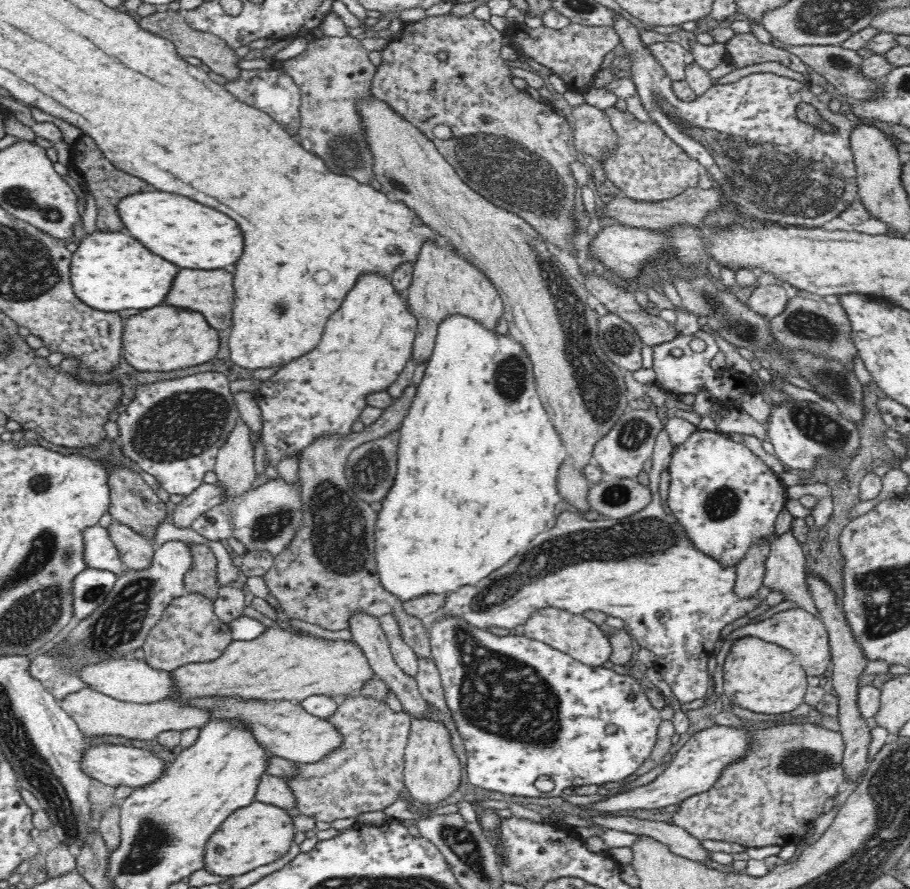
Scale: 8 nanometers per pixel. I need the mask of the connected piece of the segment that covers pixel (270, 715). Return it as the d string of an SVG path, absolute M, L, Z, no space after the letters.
M228 699L226 704L222 704L220 710L211 716L211 720L236 716L239 720L250 721L255 739L260 744L267 745L267 749L274 752L276 757L296 764L319 763L320 760L326 759L334 751L339 750L346 742L343 733L330 720L314 716L304 710L299 703L293 701L237 702L236 699Z

